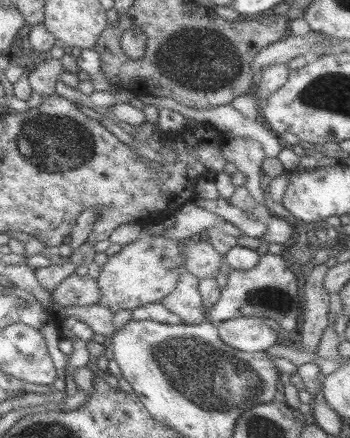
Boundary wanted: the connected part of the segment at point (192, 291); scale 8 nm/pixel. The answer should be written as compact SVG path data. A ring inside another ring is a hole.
M183 268L179 272L175 289L158 303L181 320L182 324L195 325L204 321L197 280Z

